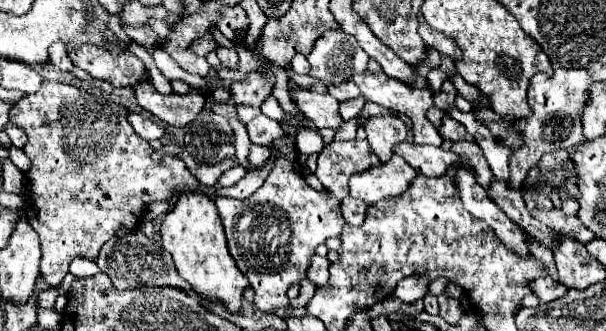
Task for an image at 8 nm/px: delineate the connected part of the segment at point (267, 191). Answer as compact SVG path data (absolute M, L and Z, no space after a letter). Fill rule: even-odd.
M285 114L287 122L281 122L285 134L275 140L269 148L279 152L275 164L265 180L265 184L247 200L237 198L215 198L215 206L225 228L229 252L237 262L237 268L247 276L251 288L255 290L255 306L263 312L275 308L289 308L287 290L293 282L307 278L307 268L315 248L331 236L339 236L345 224L339 200L331 196L321 196L307 182L303 172L295 168L297 164L297 146L295 136L299 128L307 128L309 118L301 114L295 118Z

